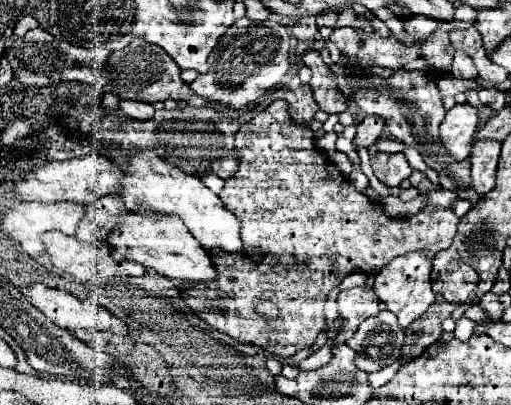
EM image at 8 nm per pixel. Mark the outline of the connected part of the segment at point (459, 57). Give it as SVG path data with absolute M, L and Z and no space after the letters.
M457 51L455 57L453 57L451 75L457 77L457 79L477 79L475 65L473 65L473 61L463 51Z

